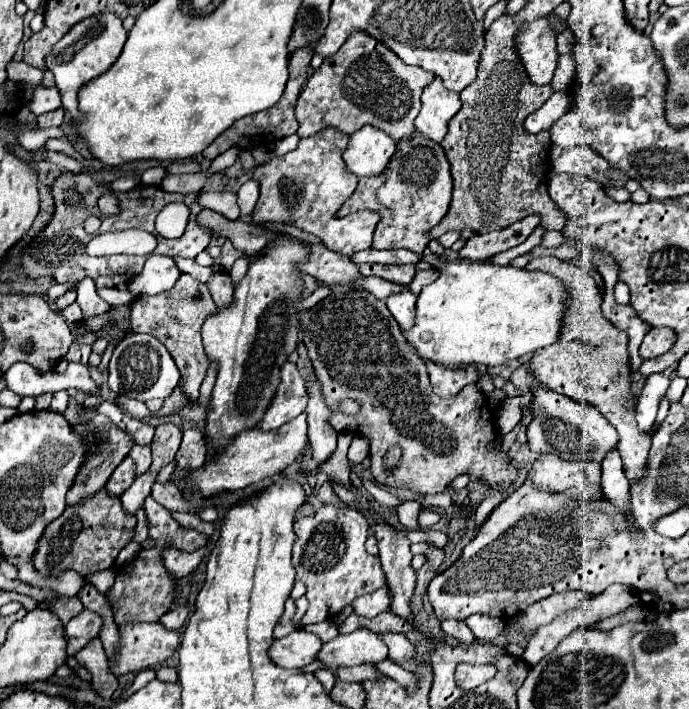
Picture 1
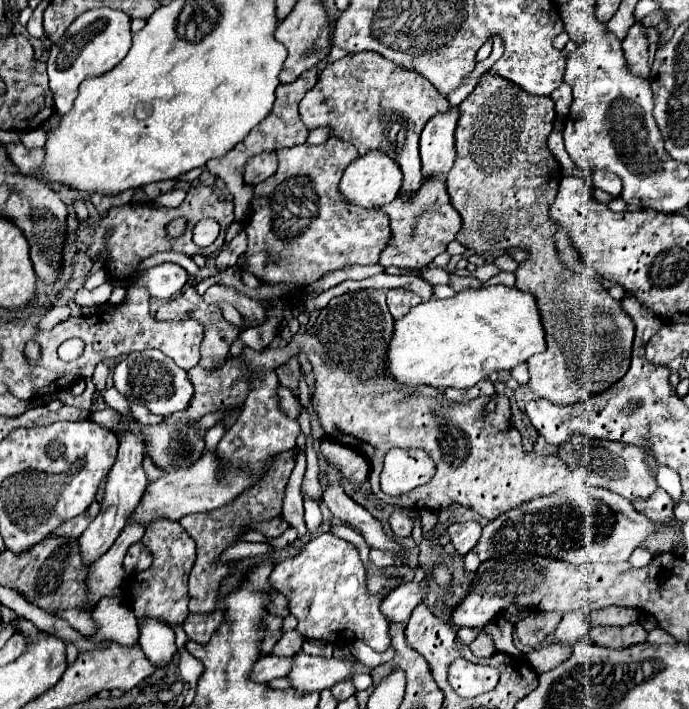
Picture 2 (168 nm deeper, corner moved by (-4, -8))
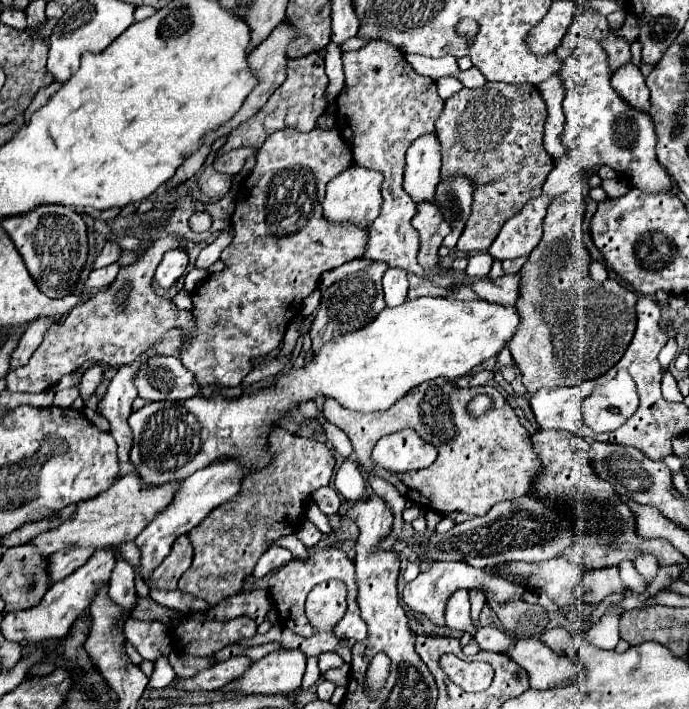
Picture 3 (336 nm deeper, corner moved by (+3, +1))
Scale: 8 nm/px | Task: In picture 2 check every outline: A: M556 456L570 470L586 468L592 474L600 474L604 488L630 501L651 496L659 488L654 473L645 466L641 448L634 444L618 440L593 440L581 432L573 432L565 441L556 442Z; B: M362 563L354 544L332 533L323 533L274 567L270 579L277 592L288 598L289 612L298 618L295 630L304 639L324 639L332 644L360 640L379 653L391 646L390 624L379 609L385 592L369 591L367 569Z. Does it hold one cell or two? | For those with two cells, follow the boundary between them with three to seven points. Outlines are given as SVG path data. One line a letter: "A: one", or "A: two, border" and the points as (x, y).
A: one
B: one

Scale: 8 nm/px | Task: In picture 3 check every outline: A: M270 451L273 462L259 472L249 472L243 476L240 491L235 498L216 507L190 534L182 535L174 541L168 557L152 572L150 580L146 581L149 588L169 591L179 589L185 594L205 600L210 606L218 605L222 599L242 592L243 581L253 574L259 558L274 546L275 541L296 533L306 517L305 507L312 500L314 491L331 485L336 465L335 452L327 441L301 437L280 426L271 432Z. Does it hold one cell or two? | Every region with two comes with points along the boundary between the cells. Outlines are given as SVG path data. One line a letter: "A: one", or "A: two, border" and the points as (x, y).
A: two, border (188, 535), (193, 555), (190, 564), (177, 581), (178, 588)

